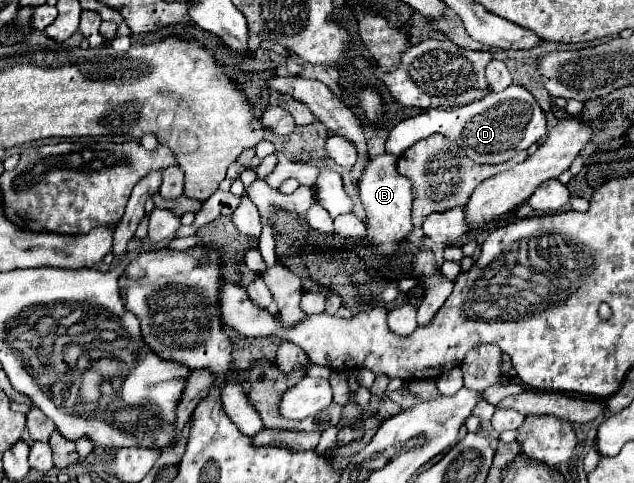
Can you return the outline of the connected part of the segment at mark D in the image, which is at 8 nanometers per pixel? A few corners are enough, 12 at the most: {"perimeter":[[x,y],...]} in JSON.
{"perimeter":[[512,84],[472,104],[426,110],[396,124],[386,152],[400,156],[432,134],[476,164],[526,150],[546,118]]}

